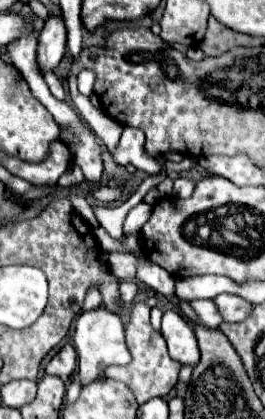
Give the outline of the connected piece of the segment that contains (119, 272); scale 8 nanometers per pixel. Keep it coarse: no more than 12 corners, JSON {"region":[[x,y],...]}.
{"region":[[110,252],[108,270],[118,280],[134,280],[134,254]]}

